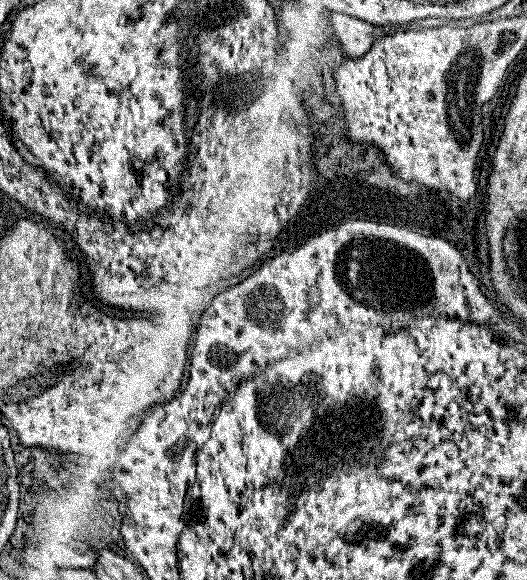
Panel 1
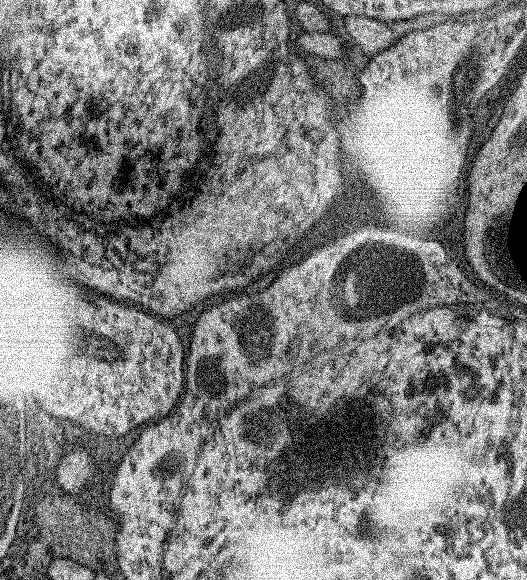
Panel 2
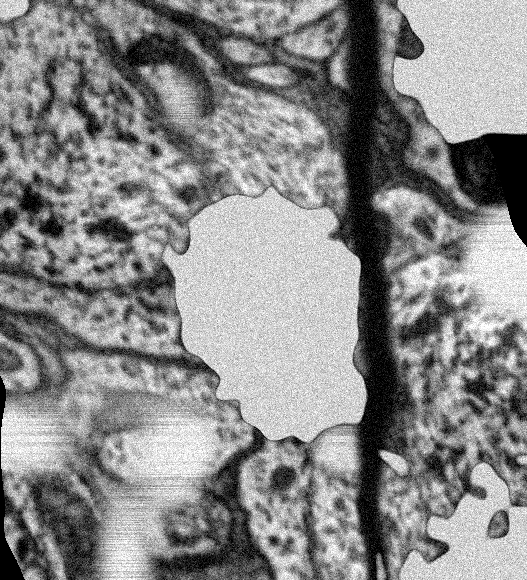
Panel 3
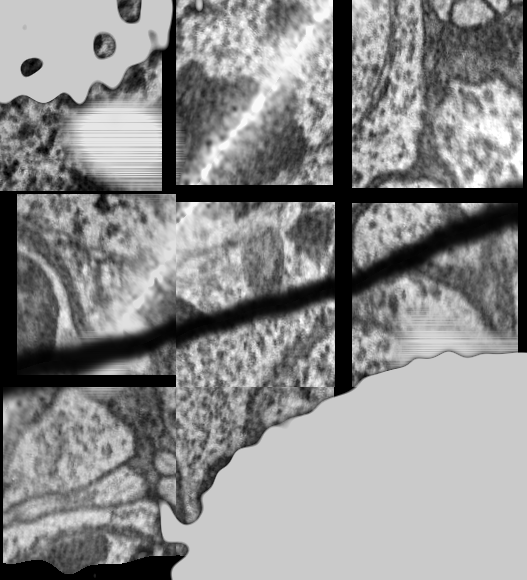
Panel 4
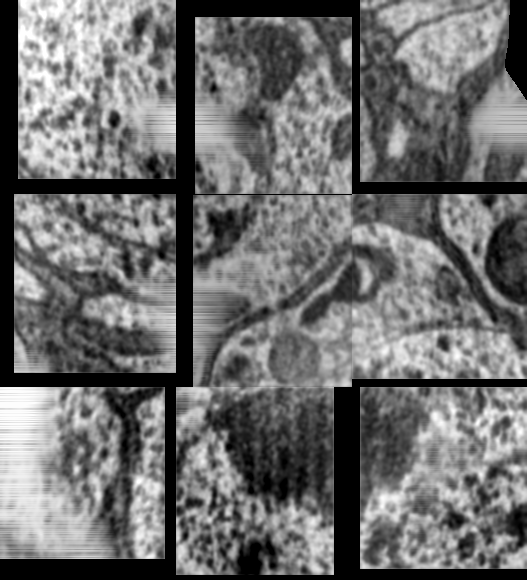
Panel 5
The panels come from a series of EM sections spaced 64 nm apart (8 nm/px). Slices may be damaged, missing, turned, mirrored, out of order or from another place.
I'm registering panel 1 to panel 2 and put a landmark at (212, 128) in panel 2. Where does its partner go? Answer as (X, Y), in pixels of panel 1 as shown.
(208, 133)

